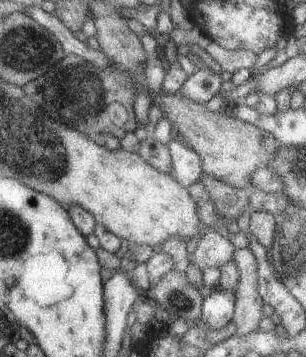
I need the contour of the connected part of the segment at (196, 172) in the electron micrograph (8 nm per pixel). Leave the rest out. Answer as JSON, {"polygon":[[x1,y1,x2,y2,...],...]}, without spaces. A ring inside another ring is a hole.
{"polygon":[[173,137,165,145,168,148,171,172,170,175,182,186,200,180,202,176,201,161,194,150,183,144,177,137]]}

